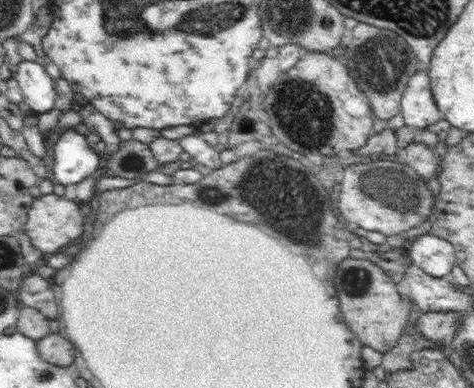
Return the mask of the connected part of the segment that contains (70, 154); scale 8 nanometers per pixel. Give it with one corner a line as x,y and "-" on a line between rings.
67,124
53,144
53,178
63,186
77,184
102,168
103,157
91,148
86,136

